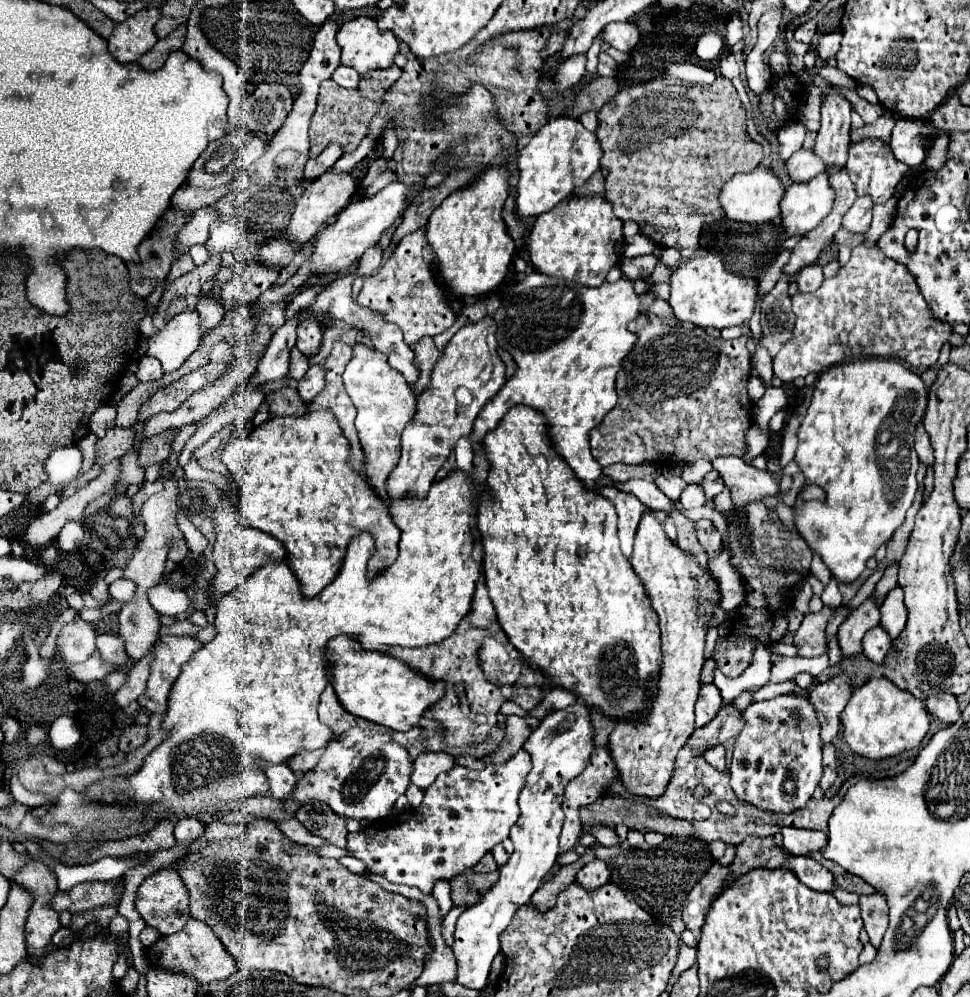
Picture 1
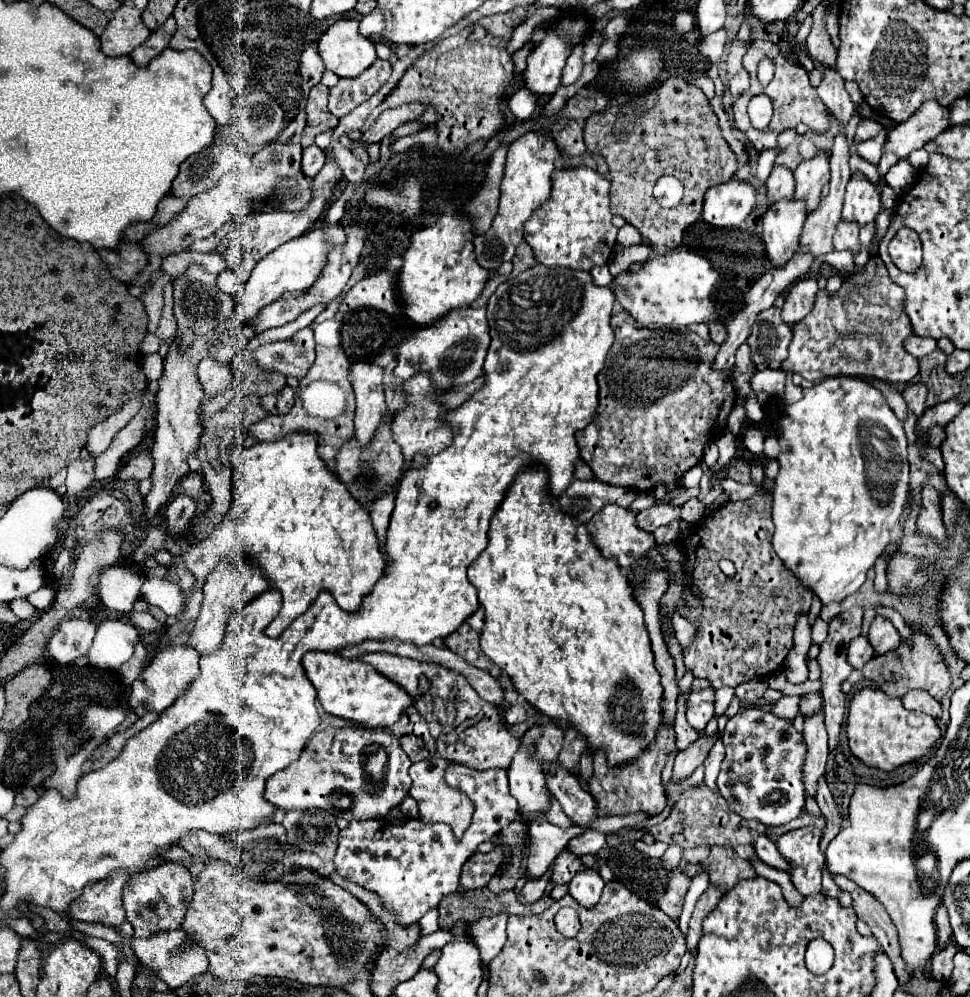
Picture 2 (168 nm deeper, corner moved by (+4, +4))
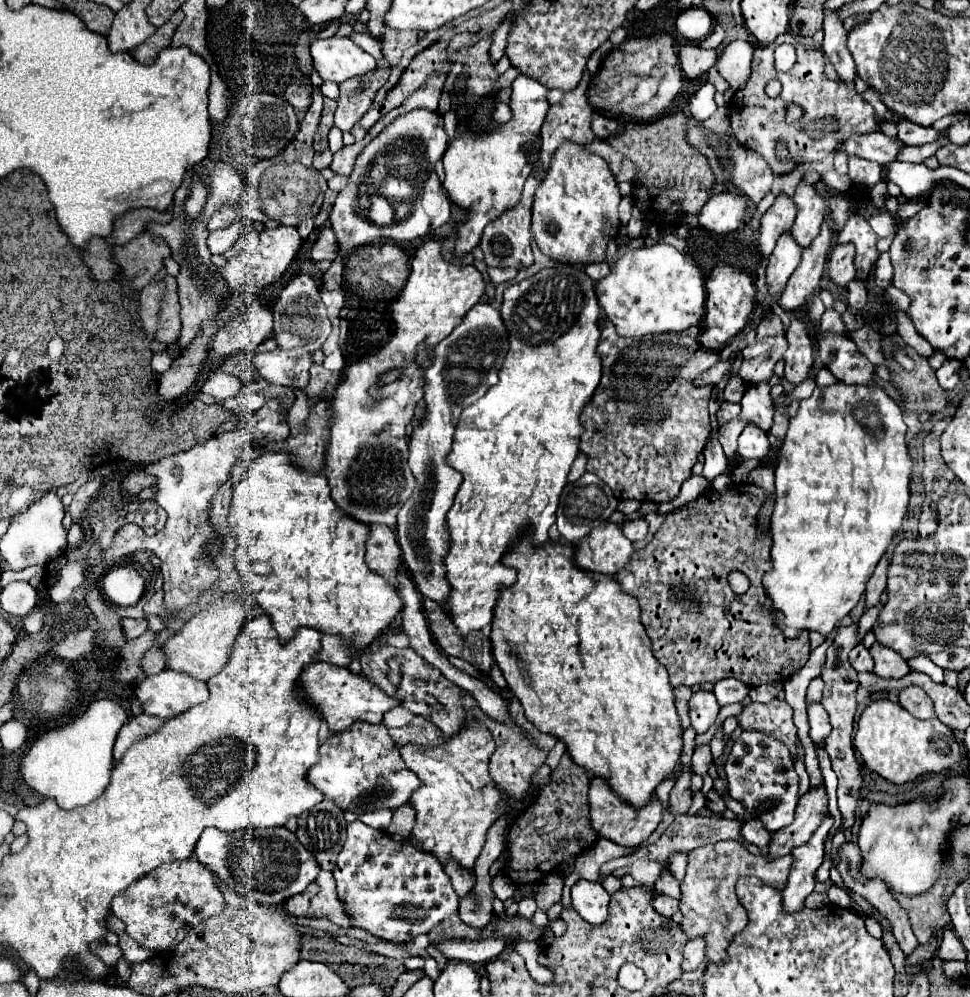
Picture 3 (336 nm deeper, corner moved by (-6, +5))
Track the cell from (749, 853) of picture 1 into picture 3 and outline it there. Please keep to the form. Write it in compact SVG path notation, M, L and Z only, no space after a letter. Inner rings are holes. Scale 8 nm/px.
M704 936L692 938L684 948L682 970L694 970L698 966L704 966L704 952L706 952L706 938Z

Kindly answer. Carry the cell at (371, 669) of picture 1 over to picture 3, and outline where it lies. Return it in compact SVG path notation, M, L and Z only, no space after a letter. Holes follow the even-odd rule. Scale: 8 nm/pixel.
M310 662L304 668L302 688L304 688L304 694L322 710L322 716L328 722L332 732L342 732L358 720L368 724L380 724L388 710L400 706L400 700L388 696L366 676L356 674L350 668L340 668L326 662Z

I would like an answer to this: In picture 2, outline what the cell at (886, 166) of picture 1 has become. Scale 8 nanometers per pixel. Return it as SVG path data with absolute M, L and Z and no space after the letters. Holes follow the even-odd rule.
M854 173L846 189L842 219L856 221L862 227L866 223L872 223L878 211L880 211L880 193L876 185L872 185L860 173Z

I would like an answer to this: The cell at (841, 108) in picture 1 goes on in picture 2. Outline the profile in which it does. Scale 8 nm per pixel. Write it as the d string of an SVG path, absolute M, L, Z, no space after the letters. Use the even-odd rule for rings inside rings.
M818 153L810 161L802 161L798 169L794 171L796 187L794 187L794 199L806 201L808 215L816 211L822 199L822 187L830 181L830 161L824 153Z

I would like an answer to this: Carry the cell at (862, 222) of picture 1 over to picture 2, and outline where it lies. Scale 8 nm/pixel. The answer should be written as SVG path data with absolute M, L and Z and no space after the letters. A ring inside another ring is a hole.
M838 223L836 233L834 233L834 249L836 251L852 251L854 255L860 251L860 241L858 241L858 225L856 223Z

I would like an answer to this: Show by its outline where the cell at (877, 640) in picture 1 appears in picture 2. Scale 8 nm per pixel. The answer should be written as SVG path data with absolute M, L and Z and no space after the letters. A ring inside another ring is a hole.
M856 637L850 647L848 647L848 663L854 667L854 669L862 669L864 663L868 663L870 659L874 657L874 651L868 643L866 637Z

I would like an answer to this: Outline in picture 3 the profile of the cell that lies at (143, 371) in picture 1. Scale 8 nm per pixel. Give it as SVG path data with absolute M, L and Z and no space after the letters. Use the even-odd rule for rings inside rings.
M166 352L154 354L154 358L152 358L152 368L154 368L154 372L162 374L162 372L166 372L170 366L172 366L172 358L170 358Z

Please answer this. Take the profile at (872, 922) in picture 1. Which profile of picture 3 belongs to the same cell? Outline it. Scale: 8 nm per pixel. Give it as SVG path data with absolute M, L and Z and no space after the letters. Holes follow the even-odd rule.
M832 886L832 888L828 890L828 898L830 898L832 904L844 906L844 908L852 908L852 904L854 904L850 892L848 892L846 888L840 888L840 886Z

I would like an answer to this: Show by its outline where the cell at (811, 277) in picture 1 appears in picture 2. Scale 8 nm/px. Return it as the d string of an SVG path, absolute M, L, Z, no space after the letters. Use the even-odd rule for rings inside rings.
M812 277L800 279L790 287L790 291L786 295L786 303L782 307L782 319L784 319L784 323L788 323L790 329L796 323L800 323L800 319L804 319L804 315L808 315L808 311L812 311L816 293L818 293L818 285L816 285L816 279L812 279Z

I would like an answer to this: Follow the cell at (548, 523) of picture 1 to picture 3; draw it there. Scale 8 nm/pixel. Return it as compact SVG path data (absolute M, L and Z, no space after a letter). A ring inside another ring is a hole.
M518 536L506 554L502 556L502 564L510 566L518 572L518 580L504 588L498 594L496 608L494 608L494 620L492 620L492 632L490 632L490 642L492 642L492 656L500 670L504 672L504 678L514 692L514 696L522 702L526 718L536 724L540 732L554 734L556 738L566 742L568 754L578 762L580 766L586 766L594 776L602 776L620 796L626 796L626 802L630 802L636 808L642 808L646 802L650 802L656 786L666 778L672 776L680 768L680 752L682 752L682 726L680 718L674 706L674 688L668 680L666 668L654 658L652 654L652 640L646 634L642 622L640 622L640 606L638 600L632 594L626 594L618 580L610 574L600 574L592 570L582 570L576 564L576 546L564 544L564 542L554 542L548 540L546 544L536 546L530 536Z

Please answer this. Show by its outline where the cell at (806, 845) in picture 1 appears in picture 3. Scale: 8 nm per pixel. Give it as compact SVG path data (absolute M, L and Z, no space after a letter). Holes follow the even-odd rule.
M828 814L824 818L822 826L812 834L810 842L792 850L794 864L792 864L792 872L790 872L788 884L784 888L784 894L782 894L786 910L790 910L790 912L802 910L808 894L814 892L816 882L818 882L816 870L824 862L824 842L826 842L826 836L830 834L832 826L834 826L834 818Z

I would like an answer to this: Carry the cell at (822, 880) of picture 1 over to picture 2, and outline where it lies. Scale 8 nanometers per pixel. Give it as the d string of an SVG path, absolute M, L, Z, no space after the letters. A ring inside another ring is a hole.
M760 835L760 839L756 839L756 843L752 843L754 853L760 861L764 861L770 867L782 869L782 871L790 871L790 865L784 861L784 857L778 853L776 843L772 843L766 835Z

